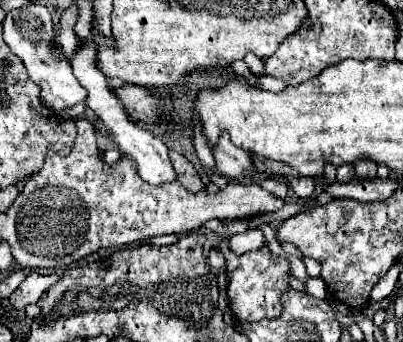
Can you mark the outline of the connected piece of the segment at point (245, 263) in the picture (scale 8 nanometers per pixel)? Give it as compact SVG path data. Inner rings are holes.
M223 240L219 250L227 260L227 274L229 274L227 296L235 318L239 322L257 322L261 318L275 318L277 314L281 314L281 294L289 284L289 262L285 258L273 256L267 250L267 246L237 256L229 250L227 240Z

